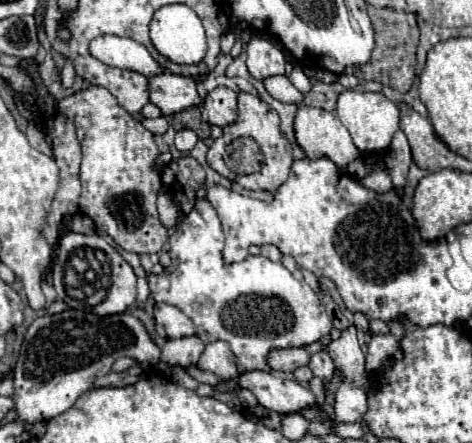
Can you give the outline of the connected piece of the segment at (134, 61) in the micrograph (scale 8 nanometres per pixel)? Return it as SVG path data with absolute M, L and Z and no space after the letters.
M100 35L90 43L90 53L98 61L110 67L130 69L146 77L152 77L164 71L162 65L152 59L152 55L144 45L138 45L134 39L126 39L126 37Z

